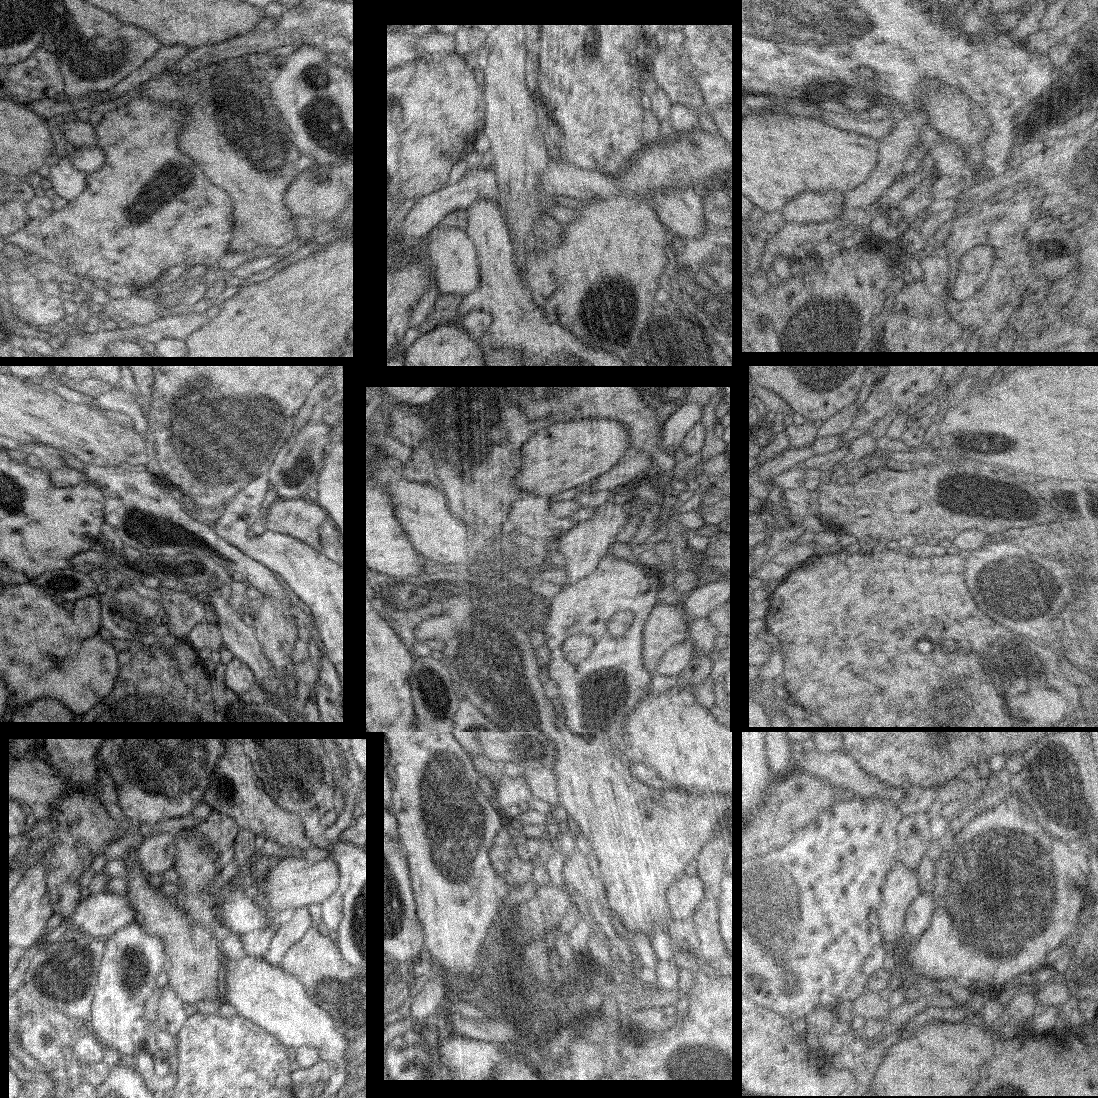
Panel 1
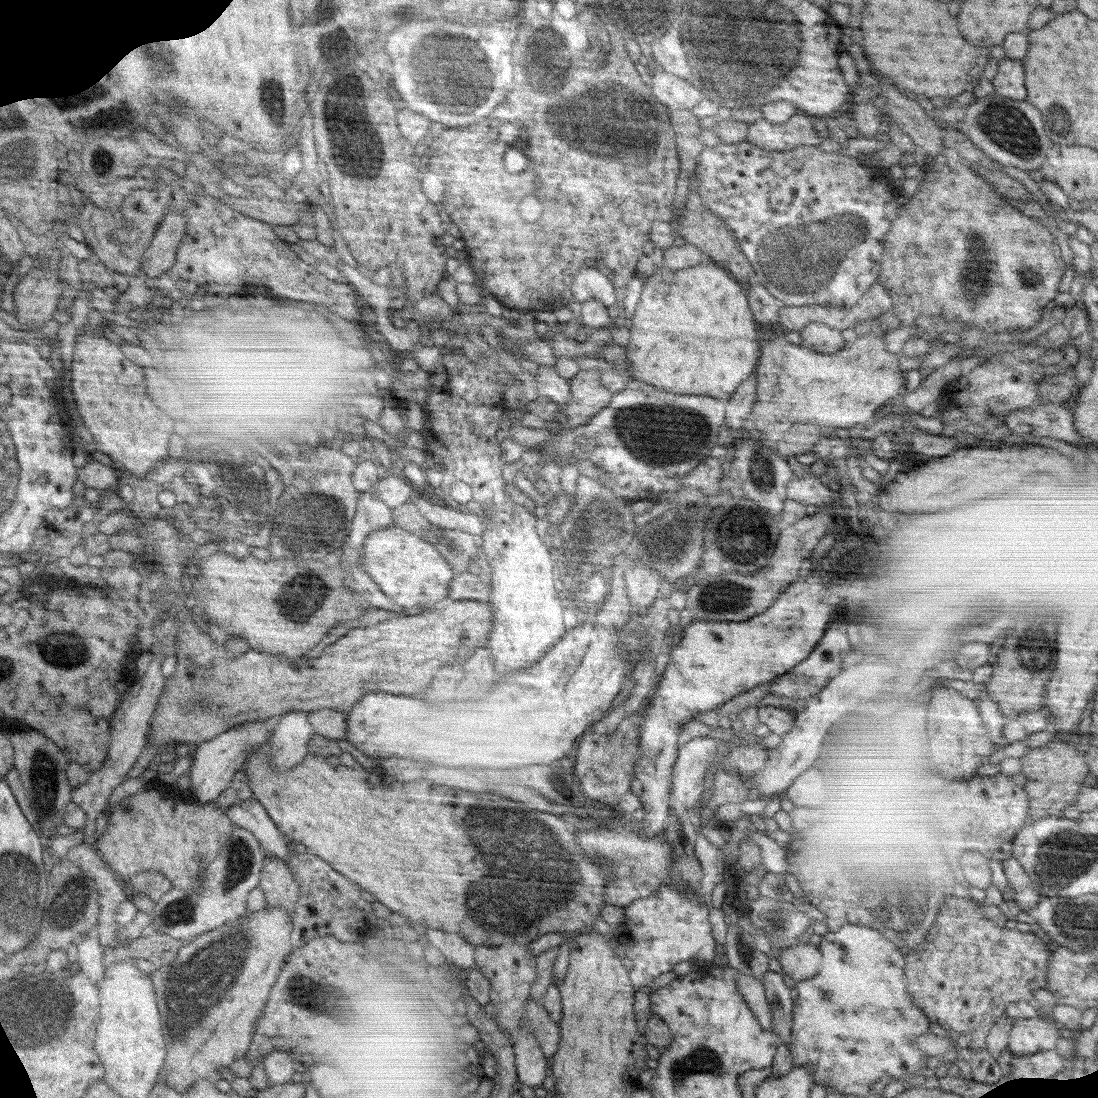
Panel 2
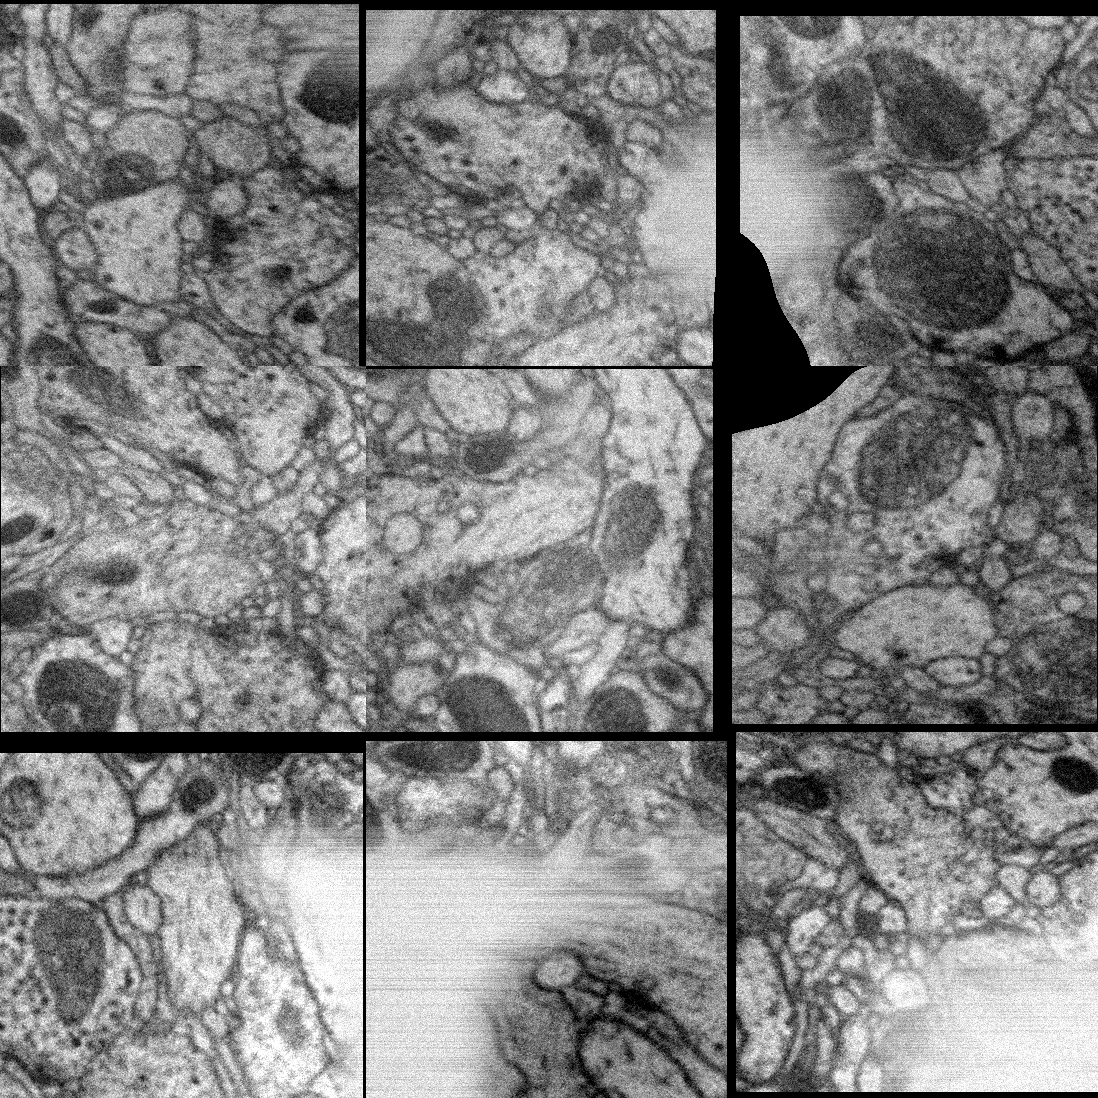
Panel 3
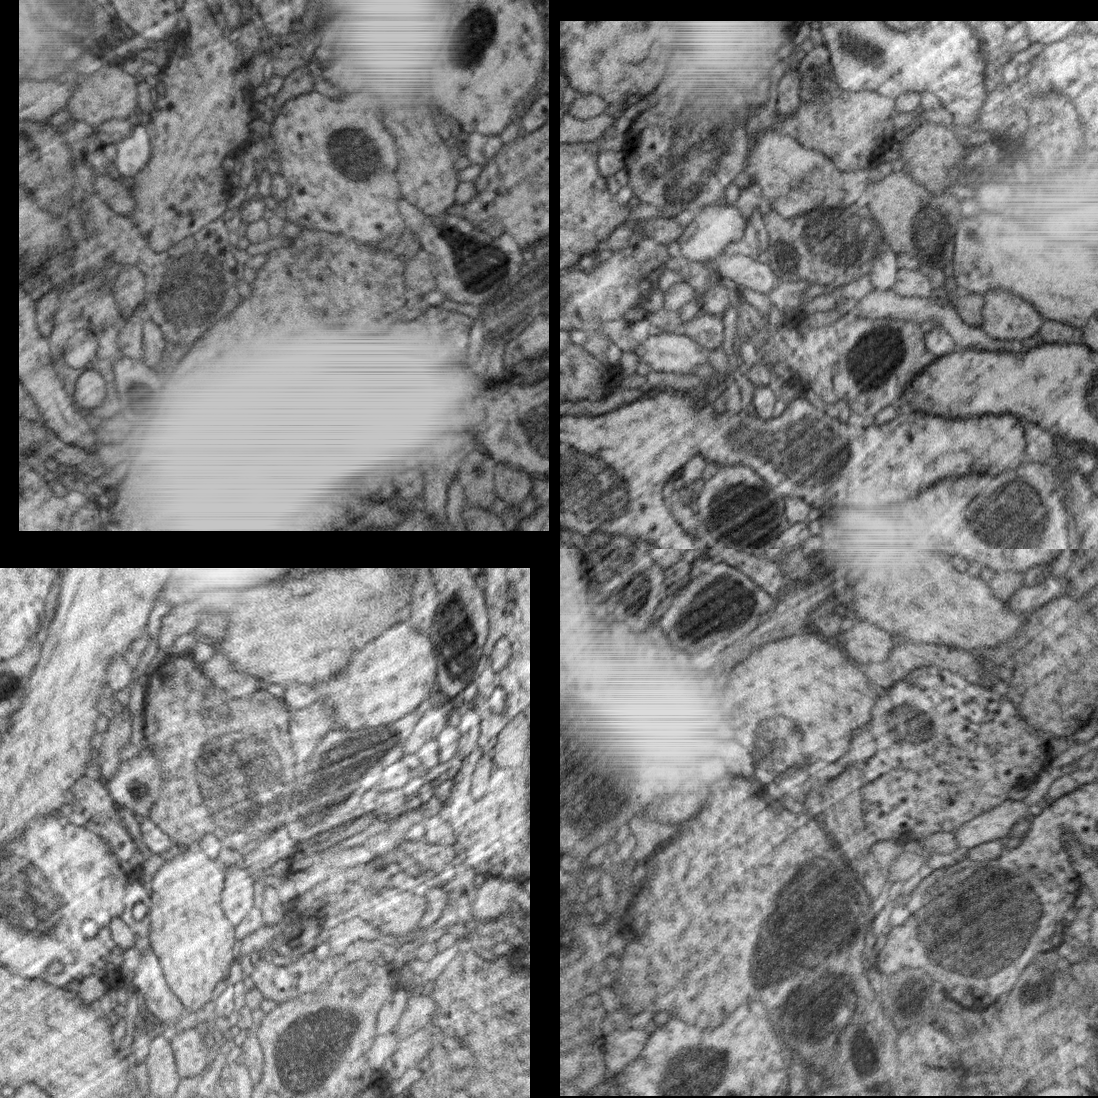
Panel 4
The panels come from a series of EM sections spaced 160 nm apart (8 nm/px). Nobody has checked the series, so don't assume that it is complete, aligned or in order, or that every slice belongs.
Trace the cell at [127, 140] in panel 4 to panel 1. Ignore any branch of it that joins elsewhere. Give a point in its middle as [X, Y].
[68, 181]

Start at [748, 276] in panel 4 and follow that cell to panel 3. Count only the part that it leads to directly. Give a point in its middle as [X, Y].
[58, 19]

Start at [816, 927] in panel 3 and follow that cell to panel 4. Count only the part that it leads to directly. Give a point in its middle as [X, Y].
[668, 352]

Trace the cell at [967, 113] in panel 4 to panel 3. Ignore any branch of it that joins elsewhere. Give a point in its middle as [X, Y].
[336, 91]

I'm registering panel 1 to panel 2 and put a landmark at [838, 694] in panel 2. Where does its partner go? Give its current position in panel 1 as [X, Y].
[341, 765]

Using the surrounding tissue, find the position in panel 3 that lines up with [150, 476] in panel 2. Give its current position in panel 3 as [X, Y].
[1017, 608]

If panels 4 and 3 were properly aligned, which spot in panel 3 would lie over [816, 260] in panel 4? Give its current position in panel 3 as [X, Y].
[80, 56]

